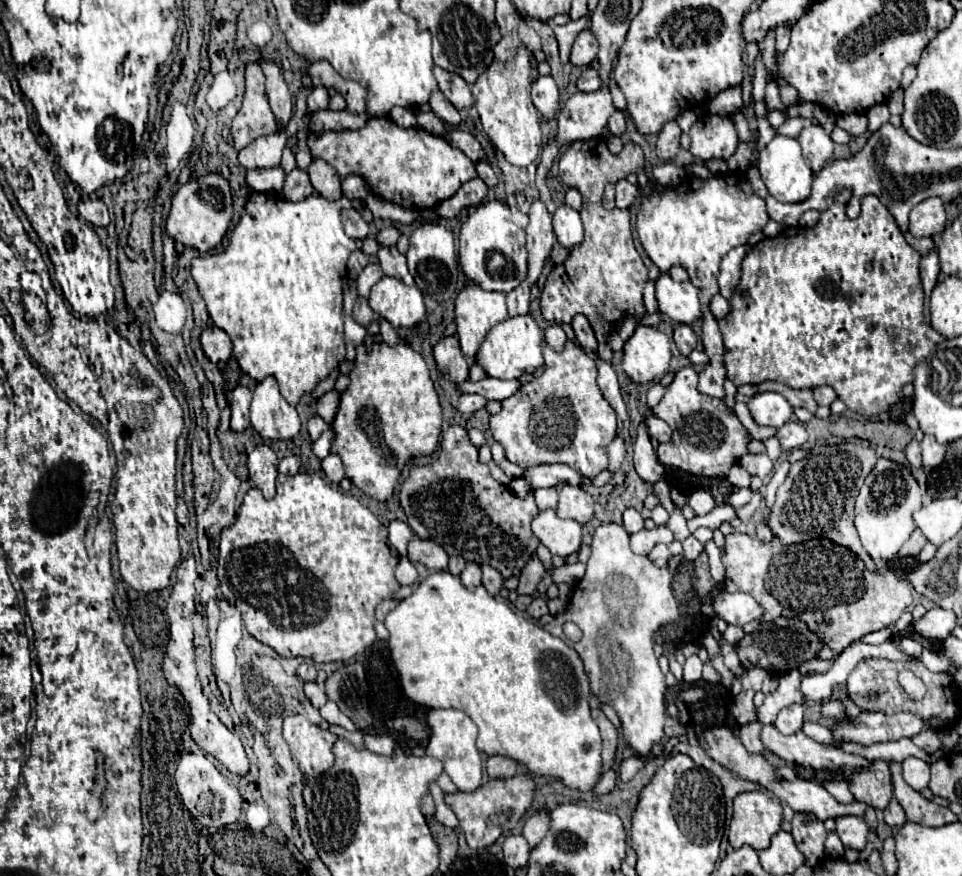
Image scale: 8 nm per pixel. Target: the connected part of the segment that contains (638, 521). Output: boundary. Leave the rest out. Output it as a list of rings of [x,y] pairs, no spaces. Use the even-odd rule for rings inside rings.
[[[626,509],[624,511],[624,529],[628,533],[638,533],[644,529],[644,519],[636,509]]]

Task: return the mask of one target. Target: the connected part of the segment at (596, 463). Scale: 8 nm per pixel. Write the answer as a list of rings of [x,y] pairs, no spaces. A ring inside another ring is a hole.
[[[546,341],[544,351],[544,373],[532,383],[522,385],[516,395],[502,401],[502,411],[490,417],[490,431],[494,439],[504,447],[506,459],[524,469],[542,463],[566,463],[578,469],[582,475],[594,479],[608,465],[608,443],[616,433],[616,413],[610,403],[602,397],[596,383],[598,369],[592,355],[588,355],[578,343],[566,341],[562,351],[554,351]]]

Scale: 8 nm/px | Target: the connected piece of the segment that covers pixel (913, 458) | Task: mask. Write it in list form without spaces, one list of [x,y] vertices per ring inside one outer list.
[[[912,439],[910,443],[908,443],[908,447],[906,447],[906,459],[908,459],[908,463],[912,465],[912,467],[920,467],[922,465],[922,459],[920,459],[920,443],[916,441],[916,439]]]

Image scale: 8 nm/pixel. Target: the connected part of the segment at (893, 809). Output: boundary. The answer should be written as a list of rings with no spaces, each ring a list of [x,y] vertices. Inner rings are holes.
[[[892,799],[888,803],[888,809],[884,809],[884,821],[890,825],[890,827],[902,827],[906,823],[906,813],[904,809],[900,807],[900,803],[896,799]]]

